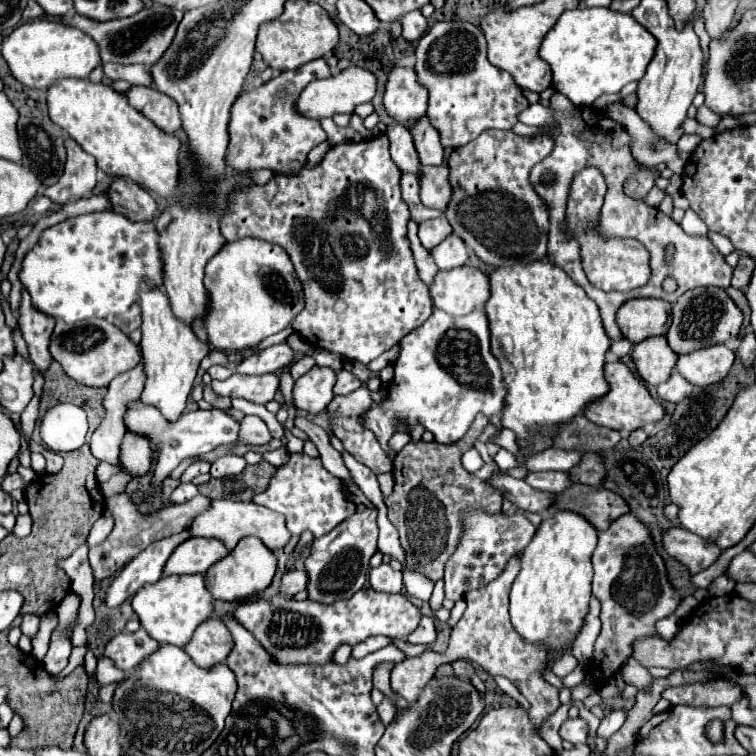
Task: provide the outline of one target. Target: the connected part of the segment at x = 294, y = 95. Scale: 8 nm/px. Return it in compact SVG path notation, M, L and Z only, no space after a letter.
M323 58L307 62L301 68L285 70L277 78L271 78L269 82L245 90L235 100L235 106L231 108L231 120L229 120L229 148L227 148L227 164L235 168L237 172L247 170L259 170L269 168L275 174L297 174L303 164L305 156L311 148L327 140L325 130L321 128L319 120L311 120L307 116L297 114L295 102L303 88L317 78L327 78L329 66Z

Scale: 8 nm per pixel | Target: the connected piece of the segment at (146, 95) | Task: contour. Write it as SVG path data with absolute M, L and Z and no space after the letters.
M133 86L127 92L129 104L145 114L151 122L155 122L167 134L173 134L181 128L181 118L177 112L177 102L167 94L151 88L151 86Z

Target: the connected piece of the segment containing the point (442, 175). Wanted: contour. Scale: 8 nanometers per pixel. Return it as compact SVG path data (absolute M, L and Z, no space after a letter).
M425 166L423 178L419 178L419 196L427 208L437 208L445 212L451 200L451 184L447 180L447 166Z

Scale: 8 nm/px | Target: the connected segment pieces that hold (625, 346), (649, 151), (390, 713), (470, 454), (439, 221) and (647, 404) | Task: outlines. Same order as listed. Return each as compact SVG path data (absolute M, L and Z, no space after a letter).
M619 338L619 340L611 340L611 352L617 356L617 358L623 358L627 356L631 350L631 344L625 340L625 338Z
M613 104L607 112L626 126L631 136L631 153L640 164L656 167L665 163L675 174L683 175L686 162L679 157L677 146L661 140L634 108L624 106L622 109L619 104Z
M384 698L381 704L377 706L377 712L382 723L388 726L396 714L395 704L389 698Z
M471 448L471 450L467 450L465 454L463 454L463 468L467 470L467 472L475 472L475 470L479 470L483 466L483 458L479 456L479 452L475 450L475 448Z
M441 214L439 218L433 218L433 220L427 220L423 224L419 224L419 240L421 244L431 250L435 248L443 238L447 238L451 234L451 224L447 222L447 218Z
M621 360L605 362L605 378L609 384L609 392L583 408L583 416L587 416L591 422L619 432L633 432L637 428L643 428L647 422L657 422L663 418L665 408L649 394L647 386L639 378L635 378L635 374Z

